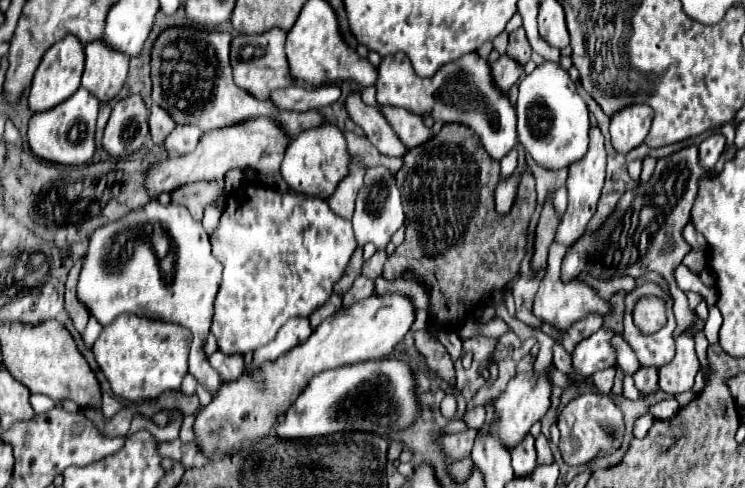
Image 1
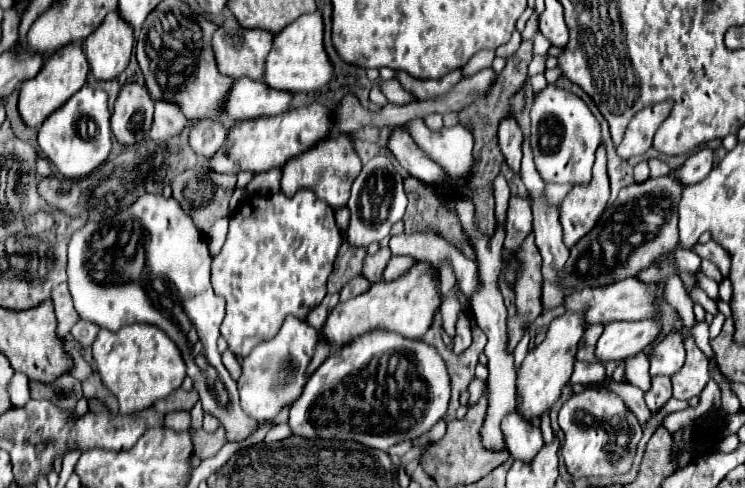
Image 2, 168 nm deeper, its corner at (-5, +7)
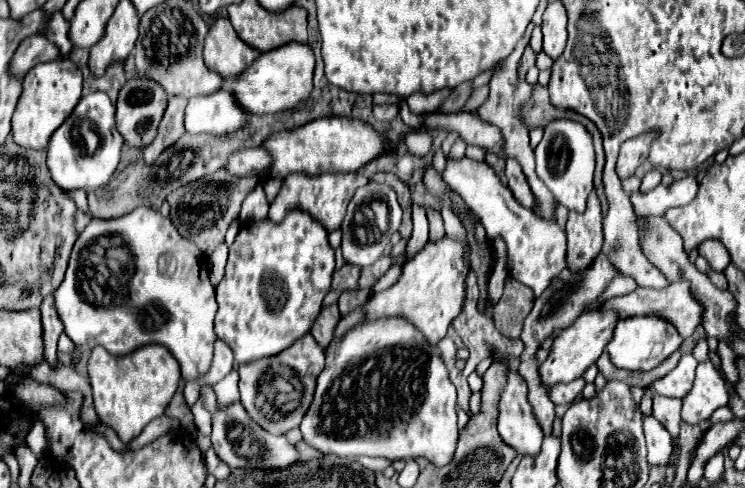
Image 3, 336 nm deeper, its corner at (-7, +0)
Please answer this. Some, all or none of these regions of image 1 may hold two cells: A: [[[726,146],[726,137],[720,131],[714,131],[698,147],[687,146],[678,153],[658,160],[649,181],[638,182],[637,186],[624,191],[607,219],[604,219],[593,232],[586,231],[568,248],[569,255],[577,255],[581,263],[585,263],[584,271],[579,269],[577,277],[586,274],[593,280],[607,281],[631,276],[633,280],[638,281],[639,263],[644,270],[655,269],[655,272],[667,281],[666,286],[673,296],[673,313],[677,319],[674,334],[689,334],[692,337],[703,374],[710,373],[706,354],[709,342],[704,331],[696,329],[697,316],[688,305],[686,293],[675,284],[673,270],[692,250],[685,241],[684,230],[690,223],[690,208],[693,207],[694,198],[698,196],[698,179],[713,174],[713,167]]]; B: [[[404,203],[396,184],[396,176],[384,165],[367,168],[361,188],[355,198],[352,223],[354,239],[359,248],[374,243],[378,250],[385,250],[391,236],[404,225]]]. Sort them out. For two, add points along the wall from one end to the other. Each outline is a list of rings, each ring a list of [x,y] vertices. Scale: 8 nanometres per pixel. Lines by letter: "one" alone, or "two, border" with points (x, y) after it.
A: two, border (698, 147), (697, 157), (699, 165), (703, 169), (710, 169), (712, 171)
B: one

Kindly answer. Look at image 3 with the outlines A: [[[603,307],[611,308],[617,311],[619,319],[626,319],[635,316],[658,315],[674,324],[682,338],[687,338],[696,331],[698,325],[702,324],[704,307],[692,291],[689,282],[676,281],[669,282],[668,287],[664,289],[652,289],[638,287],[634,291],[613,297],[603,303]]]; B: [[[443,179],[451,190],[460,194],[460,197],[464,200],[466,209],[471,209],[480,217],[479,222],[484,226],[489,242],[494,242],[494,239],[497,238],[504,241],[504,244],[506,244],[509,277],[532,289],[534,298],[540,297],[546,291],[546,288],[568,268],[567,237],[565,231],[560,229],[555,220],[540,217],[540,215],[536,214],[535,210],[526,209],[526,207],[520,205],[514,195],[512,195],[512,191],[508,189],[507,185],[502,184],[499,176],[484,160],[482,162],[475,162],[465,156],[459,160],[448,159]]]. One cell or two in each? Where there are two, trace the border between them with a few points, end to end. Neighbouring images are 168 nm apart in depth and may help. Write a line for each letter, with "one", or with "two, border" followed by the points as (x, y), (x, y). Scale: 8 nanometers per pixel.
A: one
B: one

